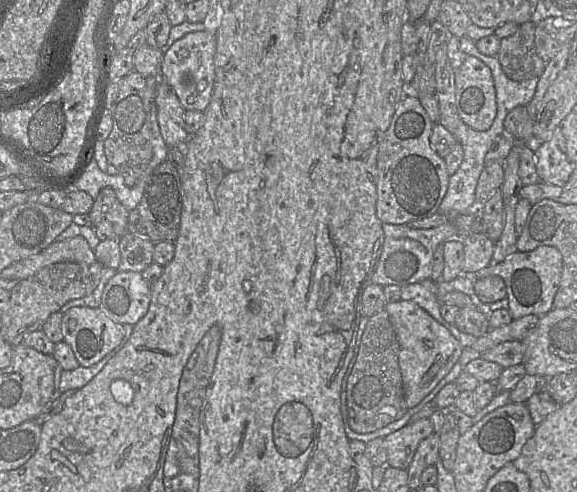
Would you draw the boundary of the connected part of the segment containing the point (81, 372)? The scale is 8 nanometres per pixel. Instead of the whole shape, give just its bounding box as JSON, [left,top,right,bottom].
[60,324,133,392]

